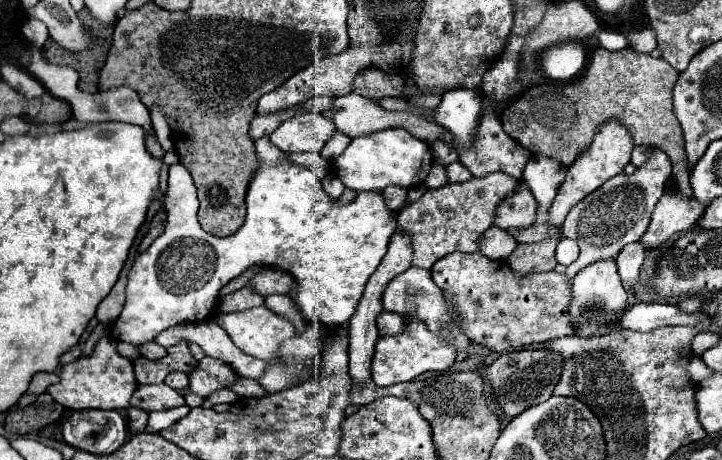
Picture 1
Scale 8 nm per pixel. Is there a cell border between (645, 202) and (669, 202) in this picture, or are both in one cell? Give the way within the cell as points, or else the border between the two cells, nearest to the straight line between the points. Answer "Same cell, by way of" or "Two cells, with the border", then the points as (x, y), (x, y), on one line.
Two cells, with the border (639, 242), (650, 224), (652, 211), (656, 208), (660, 197), (669, 189)

